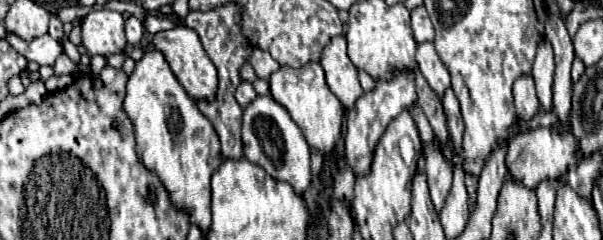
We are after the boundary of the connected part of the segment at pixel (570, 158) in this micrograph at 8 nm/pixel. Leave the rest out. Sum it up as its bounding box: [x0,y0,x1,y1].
[507,122,581,188]

